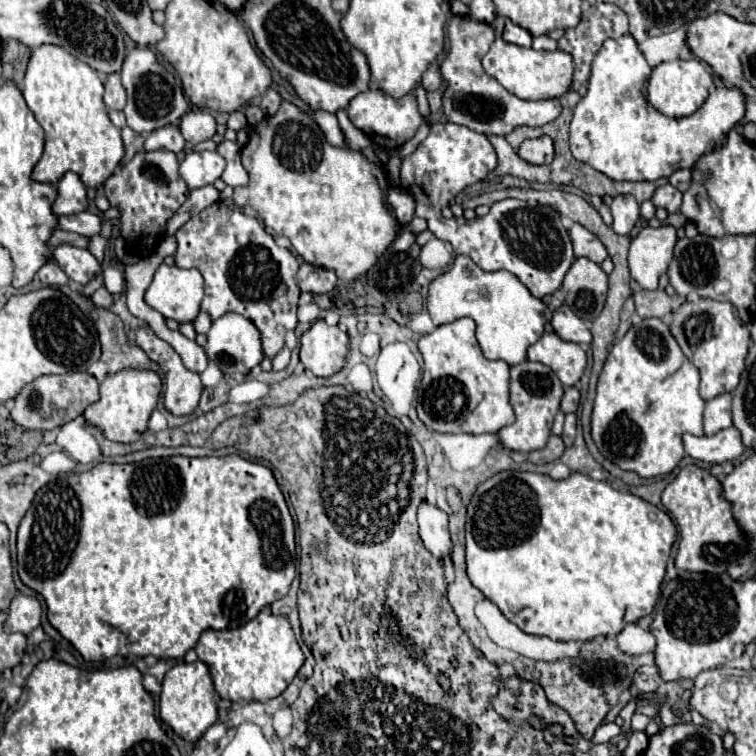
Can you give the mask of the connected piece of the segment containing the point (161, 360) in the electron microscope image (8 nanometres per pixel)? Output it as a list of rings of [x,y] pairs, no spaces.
[[[149,326],[137,328],[137,332],[135,332],[135,344],[137,344],[153,362],[157,362],[159,368],[163,370],[163,374],[165,374],[165,408],[167,408],[173,416],[187,416],[187,414],[191,414],[191,412],[197,408],[199,398],[201,398],[201,392],[203,392],[203,384],[201,384],[199,374],[189,372],[189,370],[183,366],[179,354],[177,354],[167,342],[163,342]]]

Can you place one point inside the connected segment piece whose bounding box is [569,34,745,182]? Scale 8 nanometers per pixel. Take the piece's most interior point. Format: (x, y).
(615, 130)

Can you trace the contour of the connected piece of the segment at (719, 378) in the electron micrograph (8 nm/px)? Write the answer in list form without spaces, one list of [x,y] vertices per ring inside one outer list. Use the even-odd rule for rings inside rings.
[[[699,298],[697,302],[683,302],[681,308],[673,312],[671,334],[681,346],[687,360],[697,366],[701,374],[699,394],[703,400],[711,400],[737,388],[741,368],[745,368],[745,352],[749,350],[751,338],[749,330],[743,326],[739,316],[735,314],[735,308],[729,302],[717,302],[709,298]]]

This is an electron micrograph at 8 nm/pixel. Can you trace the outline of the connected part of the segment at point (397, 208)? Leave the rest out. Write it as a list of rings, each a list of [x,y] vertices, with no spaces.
[[[391,188],[387,194],[387,204],[391,206],[397,222],[401,226],[407,226],[413,220],[413,208],[415,208],[415,200],[411,194],[407,194],[401,188]]]

